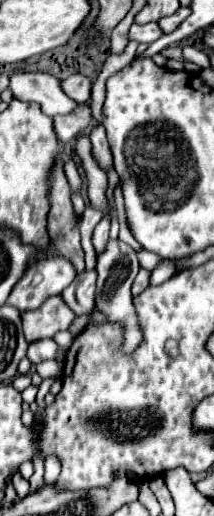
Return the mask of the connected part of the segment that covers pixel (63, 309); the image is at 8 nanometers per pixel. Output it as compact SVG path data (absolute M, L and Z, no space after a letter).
M49 297L39 309L35 311L23 311L21 321L23 321L23 331L25 339L29 343L45 337L53 337L59 331L67 331L73 323L75 315L69 311L69 305L57 297Z

